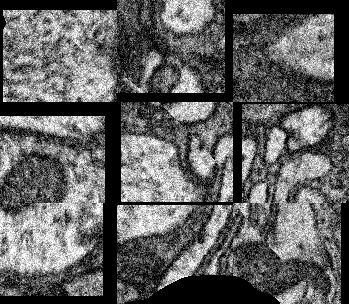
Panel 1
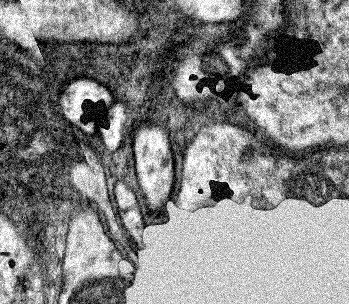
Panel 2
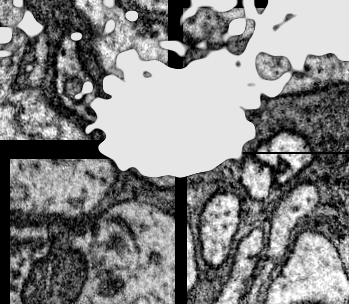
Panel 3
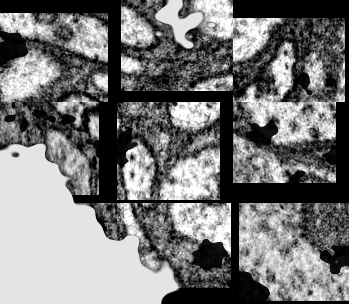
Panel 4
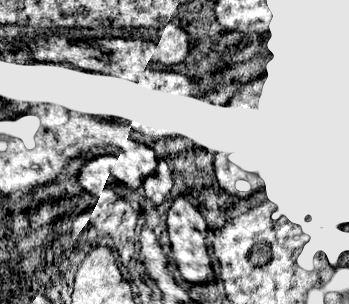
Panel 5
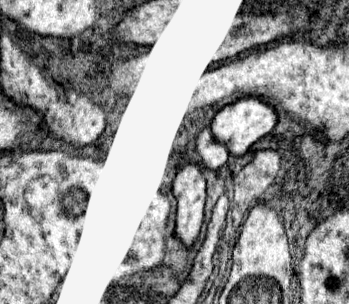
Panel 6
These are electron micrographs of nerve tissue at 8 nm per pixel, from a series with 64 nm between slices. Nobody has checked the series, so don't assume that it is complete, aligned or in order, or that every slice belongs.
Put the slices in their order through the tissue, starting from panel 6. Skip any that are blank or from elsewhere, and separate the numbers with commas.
6, 5, 4, 3, 2, 1

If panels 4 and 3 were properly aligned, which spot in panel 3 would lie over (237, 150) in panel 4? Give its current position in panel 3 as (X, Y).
(115, 218)

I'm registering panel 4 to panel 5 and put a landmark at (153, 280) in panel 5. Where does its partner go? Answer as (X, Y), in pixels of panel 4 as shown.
(122, 221)

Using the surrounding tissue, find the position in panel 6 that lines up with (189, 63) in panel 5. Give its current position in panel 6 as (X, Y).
(131, 48)

